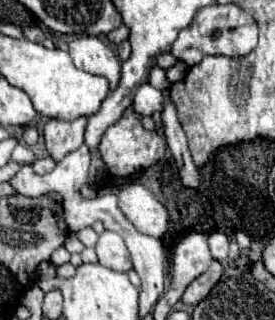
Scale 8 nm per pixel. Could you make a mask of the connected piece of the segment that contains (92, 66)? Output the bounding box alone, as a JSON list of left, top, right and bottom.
[68,36,120,90]

